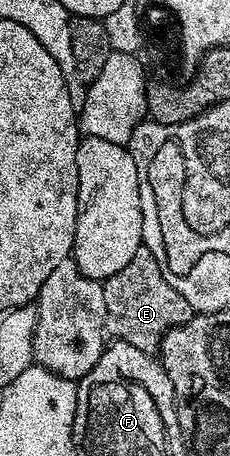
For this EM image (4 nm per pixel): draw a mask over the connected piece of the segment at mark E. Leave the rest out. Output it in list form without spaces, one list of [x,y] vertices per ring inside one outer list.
[[[140,247],[138,254],[118,270],[111,278],[103,281],[106,300],[105,326],[107,335],[126,342],[130,346],[138,346],[138,350],[149,354],[160,347],[162,338],[170,329],[190,322],[194,315],[190,302],[162,278],[162,270],[146,247]]]

